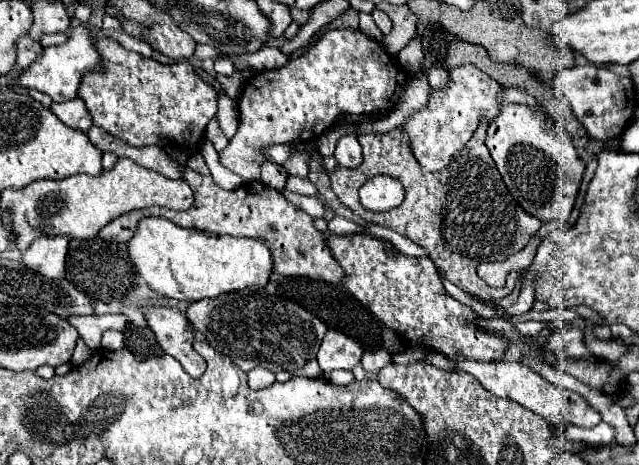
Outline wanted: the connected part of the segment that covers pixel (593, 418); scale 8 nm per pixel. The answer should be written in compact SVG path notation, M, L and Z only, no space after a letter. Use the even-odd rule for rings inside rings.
M451 355L445 357L453 369L457 373L469 373L473 375L487 391L495 393L497 397L507 397L511 401L517 401L519 405L525 405L527 409L531 409L533 413L541 415L547 423L553 425L563 425L563 423L571 423L577 427L585 427L591 429L601 421L599 411L595 411L579 393L563 389L559 385L553 385L551 381L547 381L545 377L541 377L539 373L535 373L531 367L523 365L523 363L485 363L485 361L475 361L469 357L461 357L461 355Z

